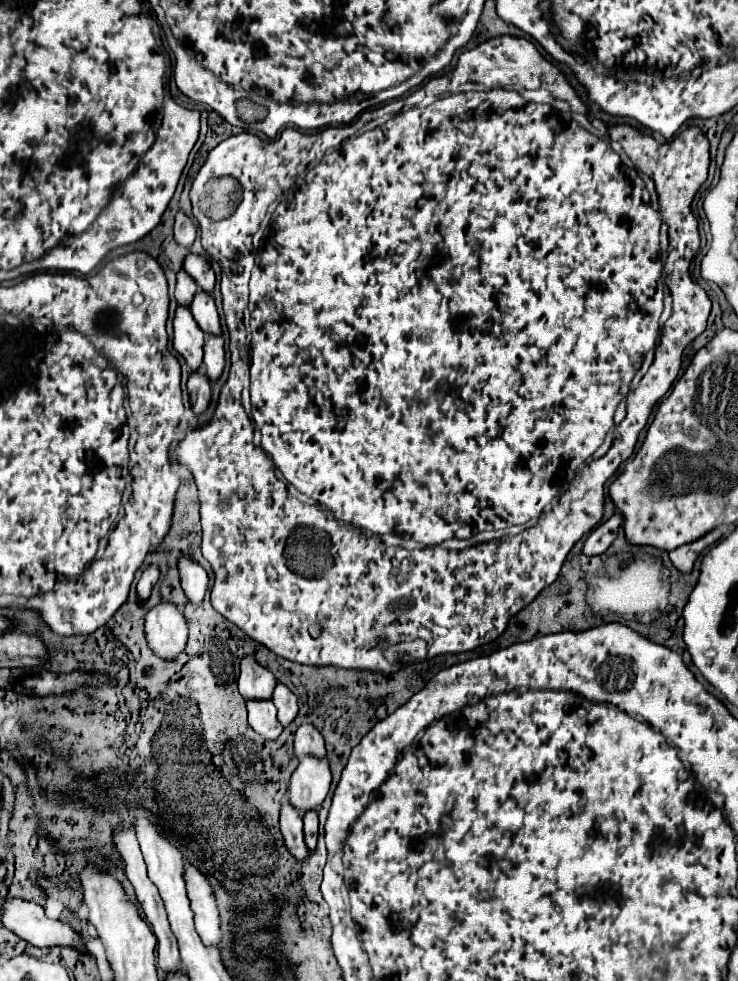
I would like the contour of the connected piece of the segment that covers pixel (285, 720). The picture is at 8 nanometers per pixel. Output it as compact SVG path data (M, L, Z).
M277 682L275 690L273 690L273 702L279 710L279 722L283 726L289 726L293 722L293 718L297 716L297 698L295 698L295 694L287 686Z

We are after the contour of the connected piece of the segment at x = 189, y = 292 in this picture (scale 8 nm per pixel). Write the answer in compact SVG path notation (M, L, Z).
M179 270L179 272L177 272L177 288L175 288L175 298L177 298L177 302L179 302L181 306L189 306L195 292L197 292L197 284L193 282L193 278L191 278L185 270Z

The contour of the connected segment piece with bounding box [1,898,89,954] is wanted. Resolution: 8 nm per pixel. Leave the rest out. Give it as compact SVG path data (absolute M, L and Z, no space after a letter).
M14 898L3 905L1 912L4 926L37 948L67 946L81 954L89 952L83 936L69 922L47 918L39 904Z

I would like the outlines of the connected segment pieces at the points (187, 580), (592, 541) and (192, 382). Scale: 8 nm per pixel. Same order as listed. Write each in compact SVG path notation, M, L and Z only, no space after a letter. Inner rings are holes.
M183 554L179 558L179 576L181 576L181 586L189 598L189 602L199 604L205 596L205 588L207 588L207 570L195 562L189 554Z
M615 510L615 514L607 522L599 524L589 534L589 538L587 538L585 546L583 546L583 554L587 554L587 556L603 554L613 544L613 540L617 538L617 532L619 532L621 526L623 526L623 516L621 516L619 510Z
M195 370L189 380L187 380L187 390L189 390L189 396L191 396L191 408L193 412L201 414L207 410L209 406L209 400L211 400L211 384L209 384L209 378L203 370Z

